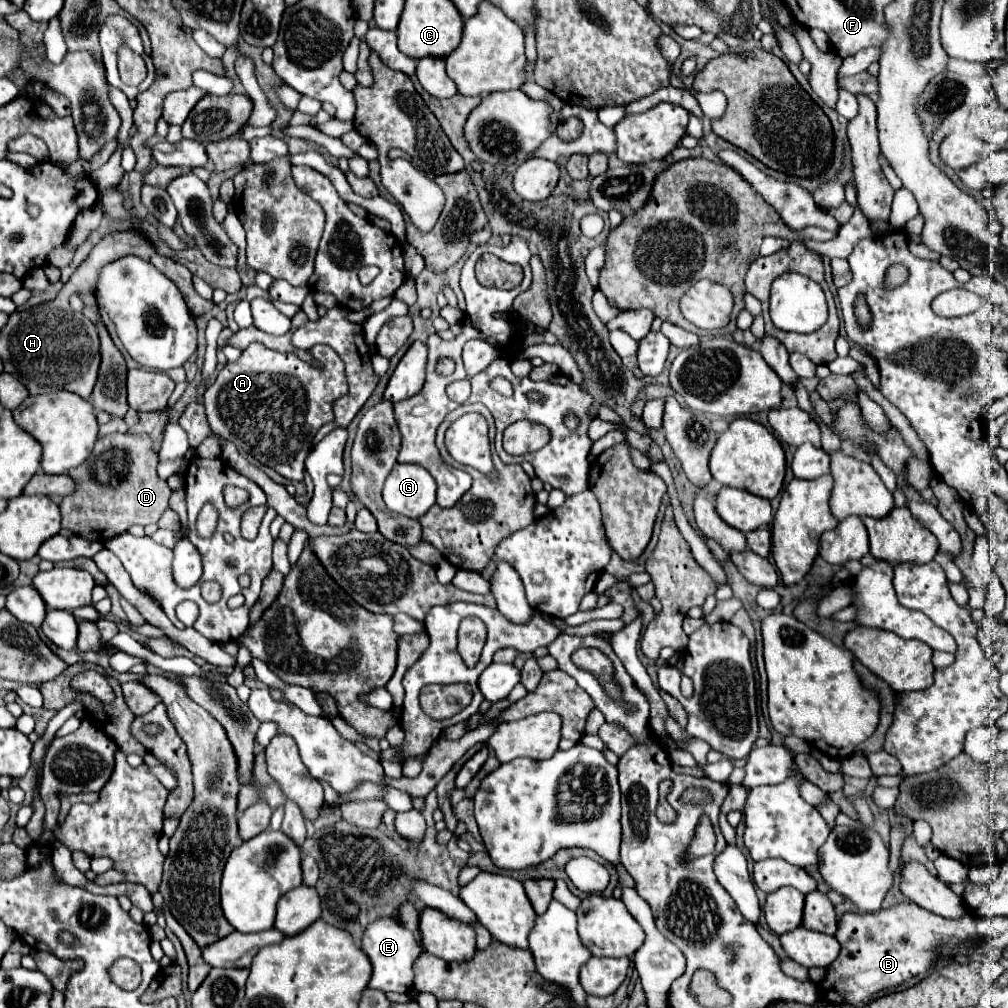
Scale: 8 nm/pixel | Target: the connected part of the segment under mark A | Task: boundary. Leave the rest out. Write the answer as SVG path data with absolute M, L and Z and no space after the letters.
M252 343L246 351L242 351L238 361L228 363L218 373L216 381L202 395L206 417L214 433L232 441L242 453L252 455L256 461L272 467L276 473L280 473L282 477L290 481L304 479L304 459L308 455L314 435L322 425L334 419L334 413L332 413L334 399L344 395L344 391L348 391L344 363L332 347L314 345L312 349L308 349L308 353L314 359L318 359L320 367L304 363L294 353L278 353L278 351L264 347L262 343Z

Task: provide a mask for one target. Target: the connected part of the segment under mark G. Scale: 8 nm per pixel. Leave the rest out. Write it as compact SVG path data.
M396 463L384 483L384 503L394 513L420 519L436 503L436 481L420 465Z

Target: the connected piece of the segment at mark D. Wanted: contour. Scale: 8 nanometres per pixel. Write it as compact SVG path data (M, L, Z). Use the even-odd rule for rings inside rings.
M112 433L100 437L90 457L68 475L76 483L76 491L62 499L62 527L92 541L108 541L126 533L132 525L156 523L168 509L170 487L156 475L158 455L152 449L152 439L146 435Z

